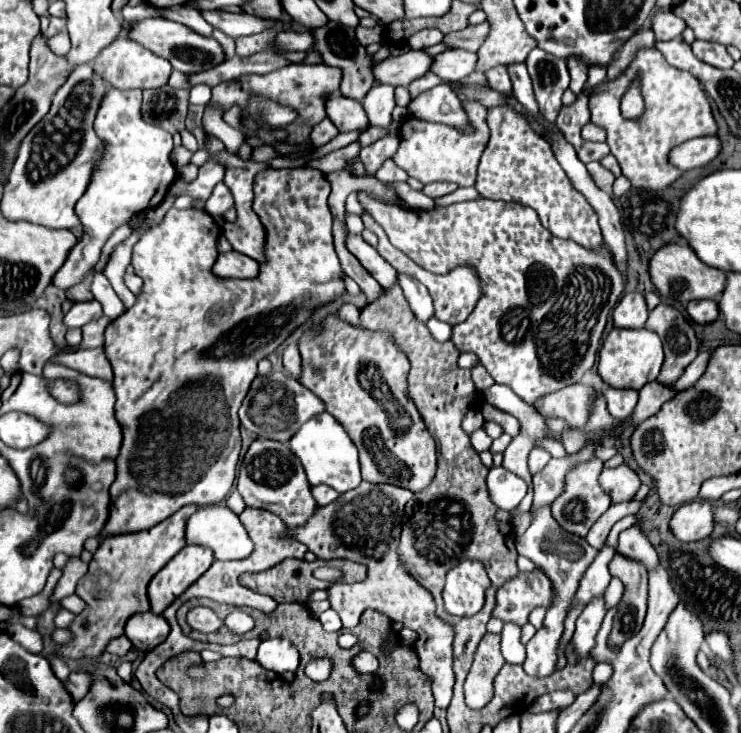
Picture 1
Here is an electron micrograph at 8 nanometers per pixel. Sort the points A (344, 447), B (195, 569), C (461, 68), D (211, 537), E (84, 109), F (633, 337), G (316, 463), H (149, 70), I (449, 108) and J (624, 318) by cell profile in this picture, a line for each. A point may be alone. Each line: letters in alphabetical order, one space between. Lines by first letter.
A G
B
C
D
E
F
H
I
J

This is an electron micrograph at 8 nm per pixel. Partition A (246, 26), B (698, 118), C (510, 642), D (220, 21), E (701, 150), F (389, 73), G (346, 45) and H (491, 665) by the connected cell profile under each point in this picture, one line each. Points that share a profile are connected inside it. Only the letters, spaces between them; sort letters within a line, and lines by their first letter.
A D
B
C
E
F
G
H

